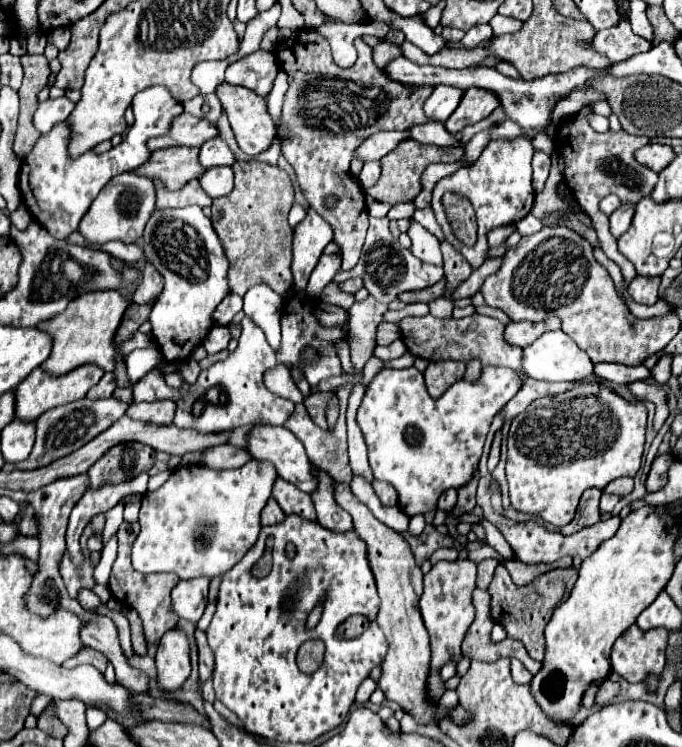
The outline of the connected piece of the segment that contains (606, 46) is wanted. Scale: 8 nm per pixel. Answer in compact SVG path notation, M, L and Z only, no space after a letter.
M624 16L621 17L619 26L599 30L593 36L591 46L599 54L605 54L609 60L617 60L617 62L627 60L639 52L647 52L651 48L651 44L647 40L633 34L629 18Z

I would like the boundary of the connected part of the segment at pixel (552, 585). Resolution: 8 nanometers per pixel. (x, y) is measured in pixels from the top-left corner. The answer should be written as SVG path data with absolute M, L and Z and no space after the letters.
M497 566L495 576L487 588L491 594L491 610L489 610L491 618L507 630L509 638L515 638L523 644L525 644L525 632L531 634L531 644L525 644L525 648L533 660L543 660L543 654L545 654L543 630L545 630L547 622L551 620L553 610L569 596L575 580L577 580L577 572L573 566L569 566L569 568L551 570L551 572L535 578L529 586L515 586L511 582L509 572L503 566Z

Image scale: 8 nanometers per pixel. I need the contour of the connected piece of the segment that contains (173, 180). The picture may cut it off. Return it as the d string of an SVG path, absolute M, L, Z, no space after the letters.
M165 148L151 154L151 160L135 170L147 178L161 178L167 190L181 190L189 180L201 178L205 168L199 166L199 148Z

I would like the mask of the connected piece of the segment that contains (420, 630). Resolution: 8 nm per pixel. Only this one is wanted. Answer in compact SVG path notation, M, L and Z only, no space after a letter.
M335 480L335 502L353 516L353 526L359 538L367 544L367 560L371 562L371 572L375 574L375 584L379 590L381 606L377 622L385 632L389 650L381 662L379 688L387 700L397 702L413 718L425 714L425 724L439 724L443 716L437 716L437 702L431 702L427 696L427 678L429 678L429 636L419 614L419 596L423 594L423 572L417 566L409 544L405 538L379 522L371 510L359 502L351 488L345 482Z

